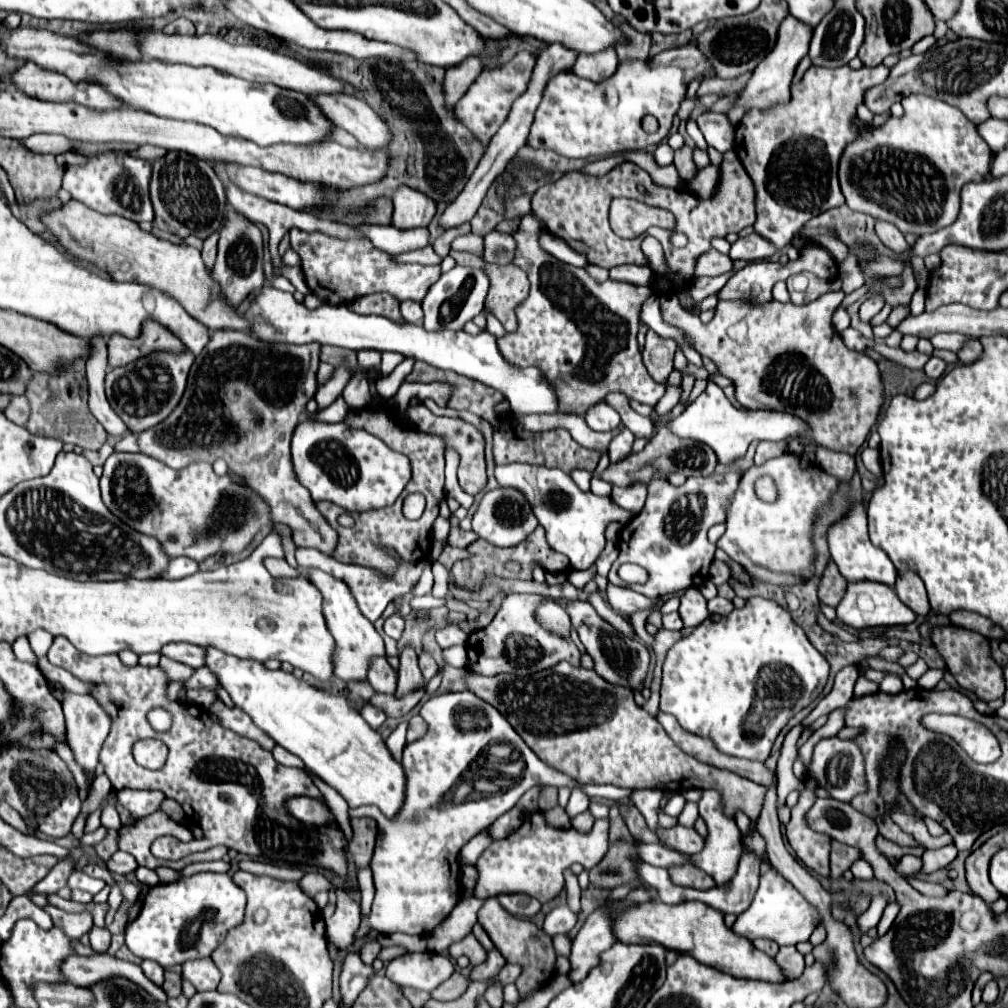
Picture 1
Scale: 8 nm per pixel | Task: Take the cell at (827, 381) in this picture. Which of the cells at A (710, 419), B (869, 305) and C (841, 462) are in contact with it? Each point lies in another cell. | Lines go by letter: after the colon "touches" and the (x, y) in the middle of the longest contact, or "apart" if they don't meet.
A: touches (783, 410)
B: apart
C: touches (833, 450)

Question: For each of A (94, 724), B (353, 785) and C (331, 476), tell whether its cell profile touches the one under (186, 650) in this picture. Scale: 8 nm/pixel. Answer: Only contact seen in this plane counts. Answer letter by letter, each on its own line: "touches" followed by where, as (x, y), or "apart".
A: apart
B: touches (204, 656)
C: apart

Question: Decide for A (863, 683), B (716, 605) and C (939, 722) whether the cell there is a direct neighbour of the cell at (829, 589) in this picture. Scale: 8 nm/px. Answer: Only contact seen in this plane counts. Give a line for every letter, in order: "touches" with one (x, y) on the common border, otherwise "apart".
A: apart
B: apart
C: apart

